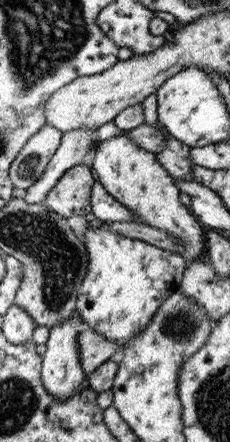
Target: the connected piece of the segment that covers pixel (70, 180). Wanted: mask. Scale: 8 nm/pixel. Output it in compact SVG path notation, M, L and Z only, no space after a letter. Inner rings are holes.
M75 165L67 170L51 188L43 203L64 218L87 215L92 212L91 192L94 184L92 169Z

